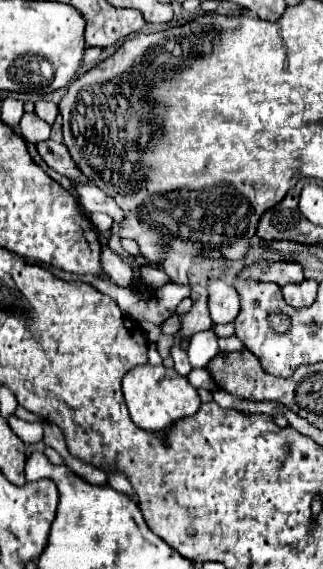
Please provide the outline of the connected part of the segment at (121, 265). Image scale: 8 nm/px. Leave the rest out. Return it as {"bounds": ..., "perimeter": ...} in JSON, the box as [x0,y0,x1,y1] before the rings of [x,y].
{"bounds":[101,254,133,286],"perimeter":[[[103,254],[101,260],[109,262],[109,264],[105,264],[105,272],[117,286],[131,286],[133,284],[131,266],[125,260],[121,260],[117,254]]]}

